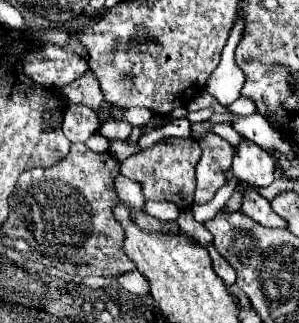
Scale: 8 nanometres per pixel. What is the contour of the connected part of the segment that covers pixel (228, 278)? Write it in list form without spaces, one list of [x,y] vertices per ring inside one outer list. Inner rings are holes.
[[[214,246],[208,248],[210,252],[210,258],[212,258],[212,266],[214,266],[214,272],[226,282],[226,286],[232,286],[236,282],[236,272],[232,272],[232,266],[216,252]]]

